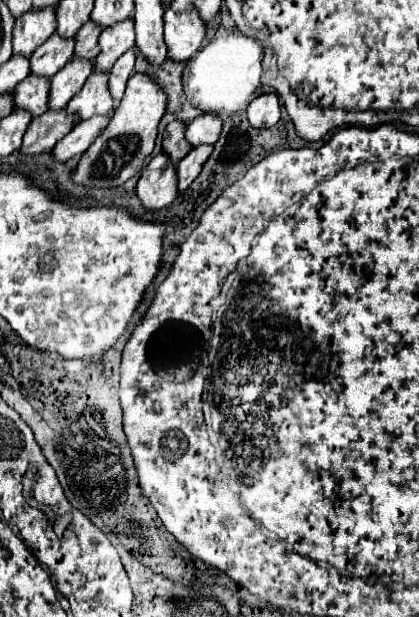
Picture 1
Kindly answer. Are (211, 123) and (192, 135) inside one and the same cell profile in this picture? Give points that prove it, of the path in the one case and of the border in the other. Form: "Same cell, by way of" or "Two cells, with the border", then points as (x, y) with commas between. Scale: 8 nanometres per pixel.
Same cell, by way of (201, 131)

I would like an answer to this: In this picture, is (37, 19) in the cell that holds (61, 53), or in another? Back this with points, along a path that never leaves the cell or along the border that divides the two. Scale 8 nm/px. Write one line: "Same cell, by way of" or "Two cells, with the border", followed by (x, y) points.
Two cells, with the border (30, 57), (56, 31)

